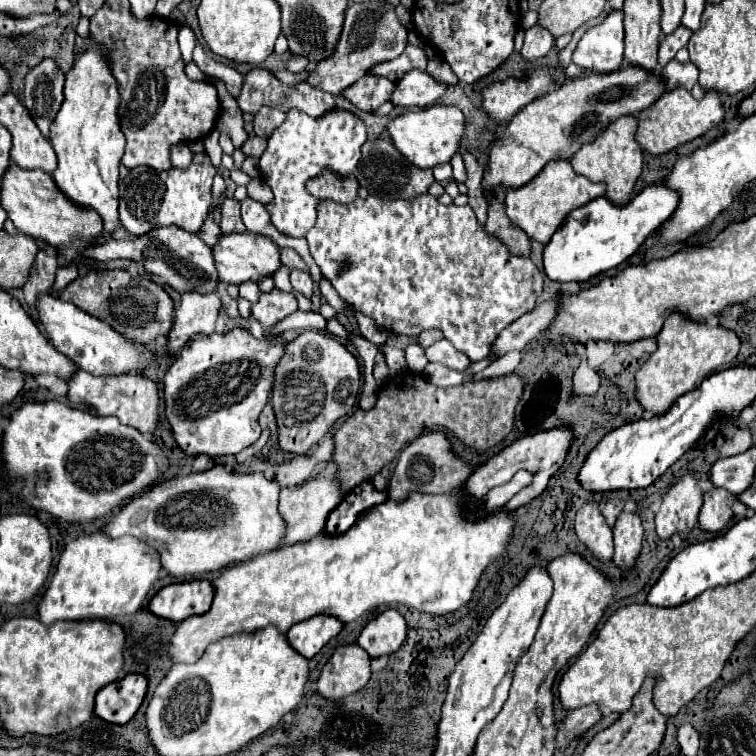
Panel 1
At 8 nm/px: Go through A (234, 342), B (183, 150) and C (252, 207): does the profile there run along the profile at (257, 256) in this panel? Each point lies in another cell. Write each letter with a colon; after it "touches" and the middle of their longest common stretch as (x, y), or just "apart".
A: apart
B: apart
C: touches (264, 236)

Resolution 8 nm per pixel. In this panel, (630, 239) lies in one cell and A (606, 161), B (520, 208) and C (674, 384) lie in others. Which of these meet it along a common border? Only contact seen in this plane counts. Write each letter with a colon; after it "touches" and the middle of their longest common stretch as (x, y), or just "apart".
A: touches (616, 203)
B: touches (568, 215)
C: apart

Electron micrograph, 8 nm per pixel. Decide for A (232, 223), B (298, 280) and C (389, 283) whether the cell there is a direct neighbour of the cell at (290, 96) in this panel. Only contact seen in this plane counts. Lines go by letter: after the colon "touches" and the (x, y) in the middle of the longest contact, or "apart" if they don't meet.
A: apart
B: apart
C: apart

